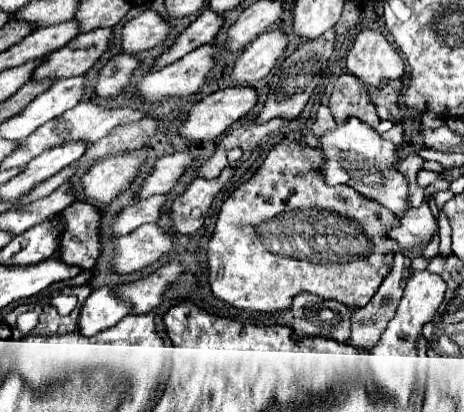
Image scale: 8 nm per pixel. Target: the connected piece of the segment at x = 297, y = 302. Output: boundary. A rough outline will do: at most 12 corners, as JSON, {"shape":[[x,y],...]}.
{"shape":[[297,293],[289,313],[299,337],[349,341],[351,309]]}

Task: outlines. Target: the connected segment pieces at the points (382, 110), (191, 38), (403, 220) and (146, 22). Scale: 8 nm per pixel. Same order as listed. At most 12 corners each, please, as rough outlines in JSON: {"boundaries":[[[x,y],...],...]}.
{"boundaries":[[[401,81],[367,85],[381,119],[403,119]],[[203,11],[151,65],[159,71],[211,43],[223,17]],[[427,203],[397,217],[387,237],[403,249],[429,241],[437,229]],[[155,11],[127,21],[121,49],[127,55],[159,45],[169,33]]]}

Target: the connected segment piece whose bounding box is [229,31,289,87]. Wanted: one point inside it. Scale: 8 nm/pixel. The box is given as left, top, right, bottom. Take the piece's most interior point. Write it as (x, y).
(259, 58)

